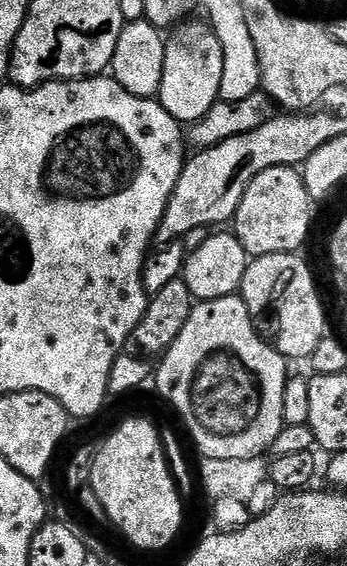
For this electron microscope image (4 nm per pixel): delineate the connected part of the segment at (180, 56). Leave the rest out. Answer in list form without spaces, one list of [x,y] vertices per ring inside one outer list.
[[[194,20],[179,24],[165,38],[164,75],[157,95],[168,115],[180,123],[195,123],[207,115],[220,100],[220,79],[224,79],[224,47],[220,47],[220,39],[216,39],[209,24]]]

